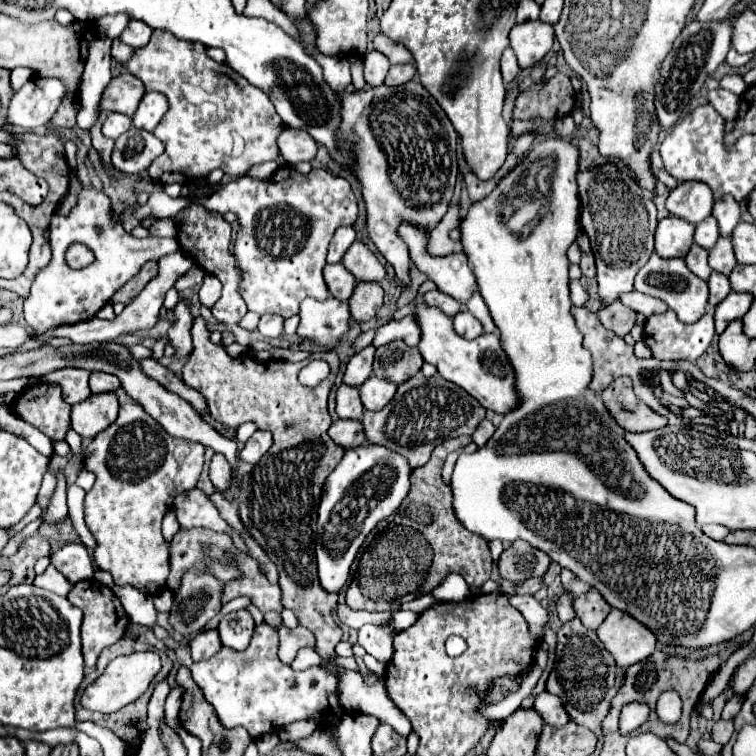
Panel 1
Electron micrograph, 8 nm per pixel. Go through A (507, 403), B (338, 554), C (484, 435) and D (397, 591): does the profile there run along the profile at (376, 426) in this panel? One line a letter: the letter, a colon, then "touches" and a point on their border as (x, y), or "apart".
A: touches (463, 389)
B: touches (392, 450)
C: touches (478, 425)
D: touches (438, 445)

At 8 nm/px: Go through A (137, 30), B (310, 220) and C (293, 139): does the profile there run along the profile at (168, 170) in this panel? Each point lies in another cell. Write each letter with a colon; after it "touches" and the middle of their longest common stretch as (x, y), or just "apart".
A: touches (147, 42)
B: touches (236, 177)
C: touches (276, 139)

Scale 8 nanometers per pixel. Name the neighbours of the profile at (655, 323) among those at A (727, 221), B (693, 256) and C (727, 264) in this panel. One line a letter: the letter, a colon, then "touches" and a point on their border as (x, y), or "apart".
A: apart
B: apart
C: apart

